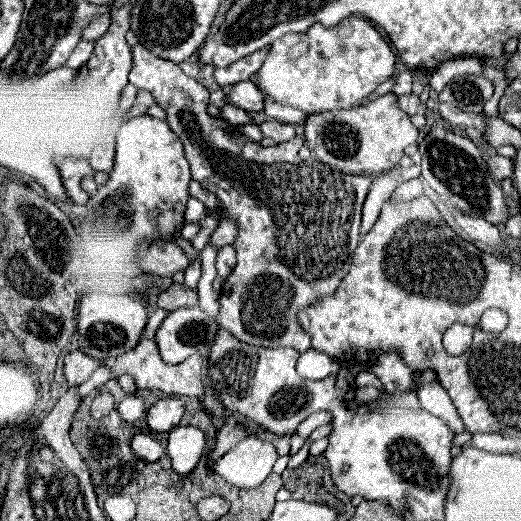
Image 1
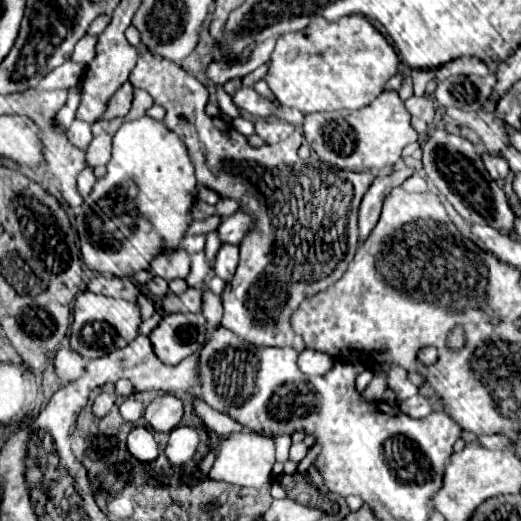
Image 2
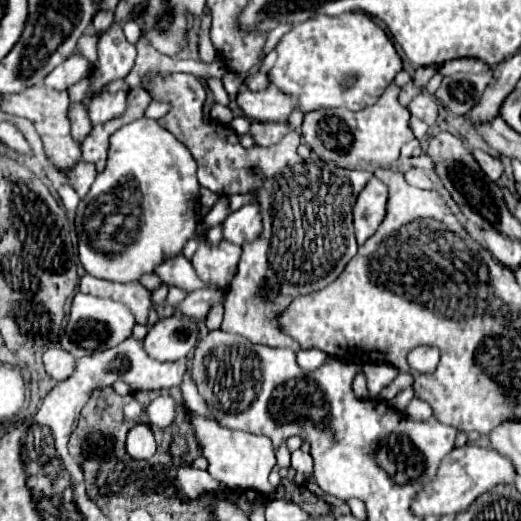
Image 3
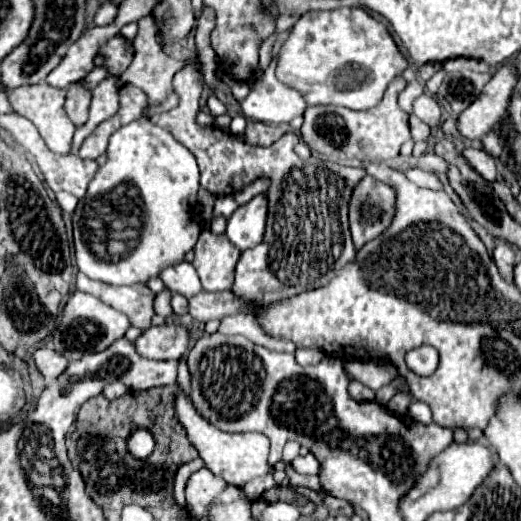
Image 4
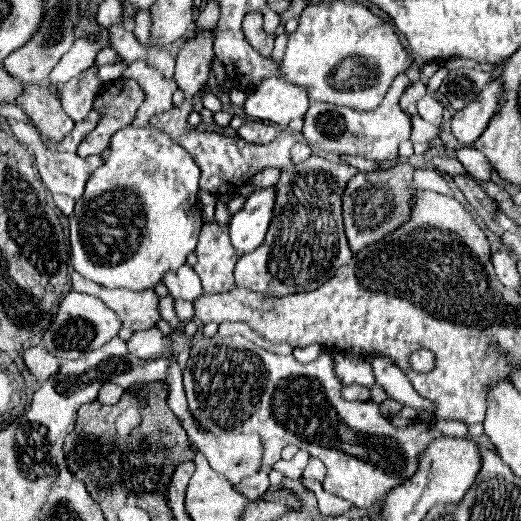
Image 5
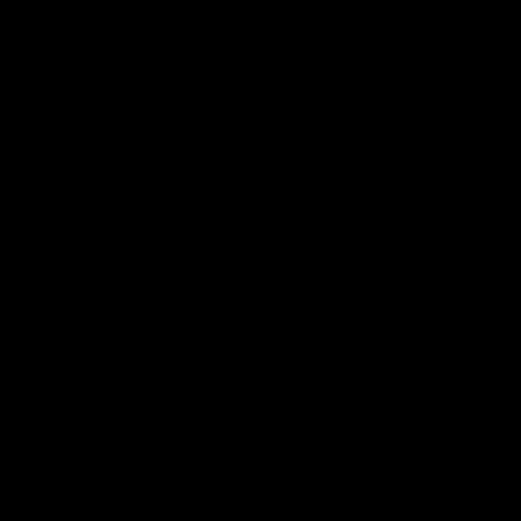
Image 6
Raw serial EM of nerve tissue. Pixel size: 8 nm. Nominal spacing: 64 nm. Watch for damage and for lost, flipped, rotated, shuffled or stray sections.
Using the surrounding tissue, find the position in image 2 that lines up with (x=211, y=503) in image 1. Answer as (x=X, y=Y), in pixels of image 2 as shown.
(x=211, y=503)

